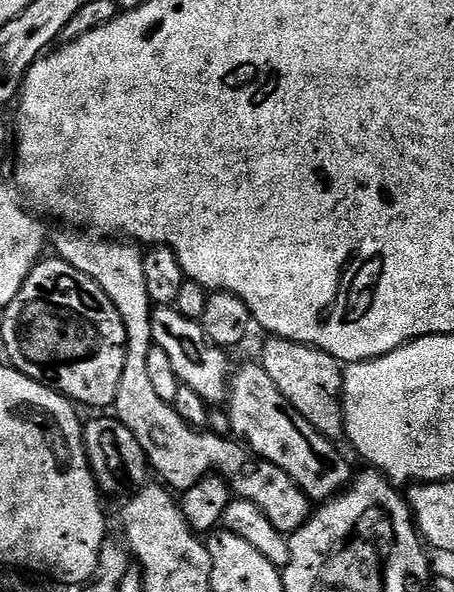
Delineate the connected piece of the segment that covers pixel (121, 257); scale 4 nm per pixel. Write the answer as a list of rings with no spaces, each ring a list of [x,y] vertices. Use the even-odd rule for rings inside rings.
[[[87,231],[67,232],[71,233],[59,233],[56,237],[54,234],[54,256],[89,275],[89,279],[93,279],[93,283],[97,283],[97,287],[109,295],[113,307],[117,307],[117,315],[121,315],[121,323],[125,323],[127,354],[125,363],[117,373],[119,386],[115,389],[113,413],[121,423],[125,423],[125,427],[129,427],[129,431],[133,431],[137,443],[141,443],[148,466],[154,472],[156,469],[164,477],[162,480],[175,491],[193,487],[202,477],[214,473],[222,475],[229,482],[232,494],[244,501],[257,503],[277,531],[285,535],[297,532],[311,516],[313,502],[295,484],[294,479],[285,475],[281,467],[249,455],[238,440],[226,441],[215,433],[200,431],[190,425],[178,414],[174,404],[161,399],[153,388],[149,370],[145,368],[145,359],[149,359],[153,344],[153,306],[149,291],[145,288],[144,250],[127,239],[100,239]]]

